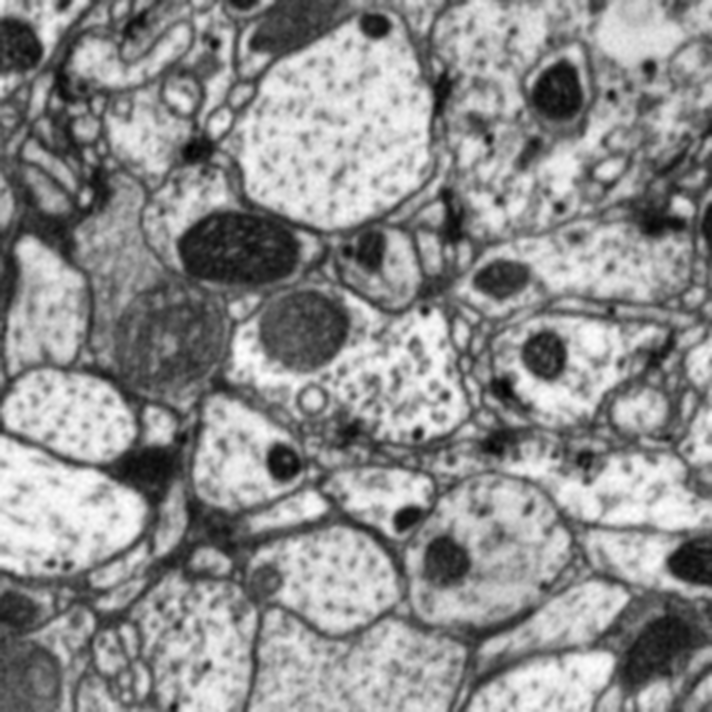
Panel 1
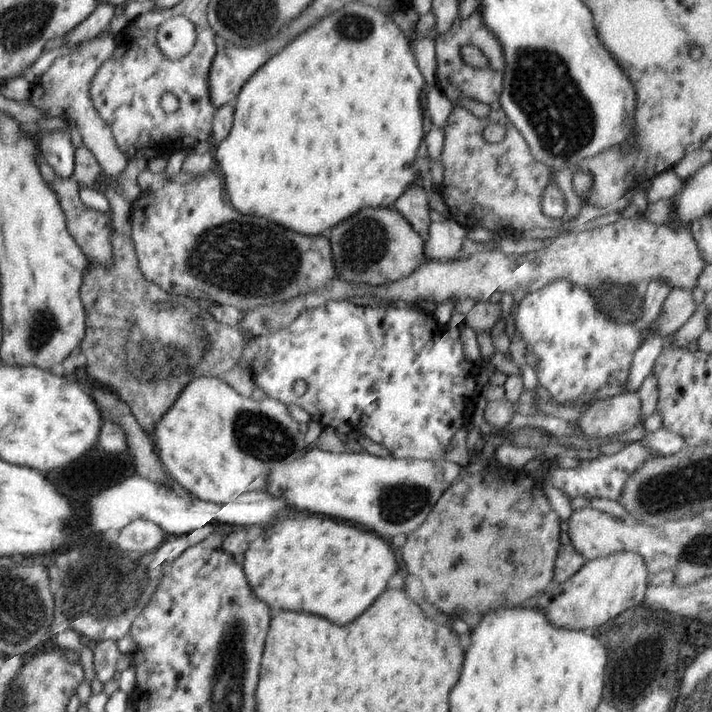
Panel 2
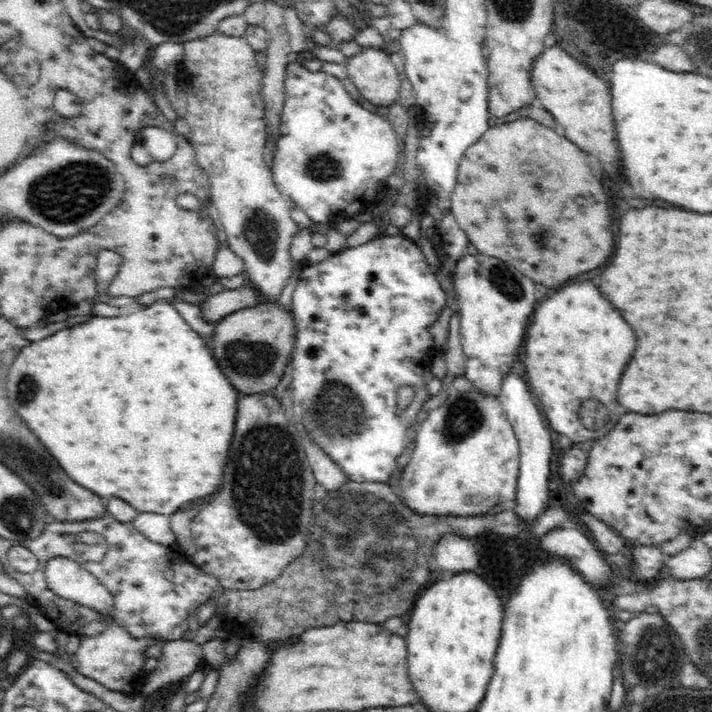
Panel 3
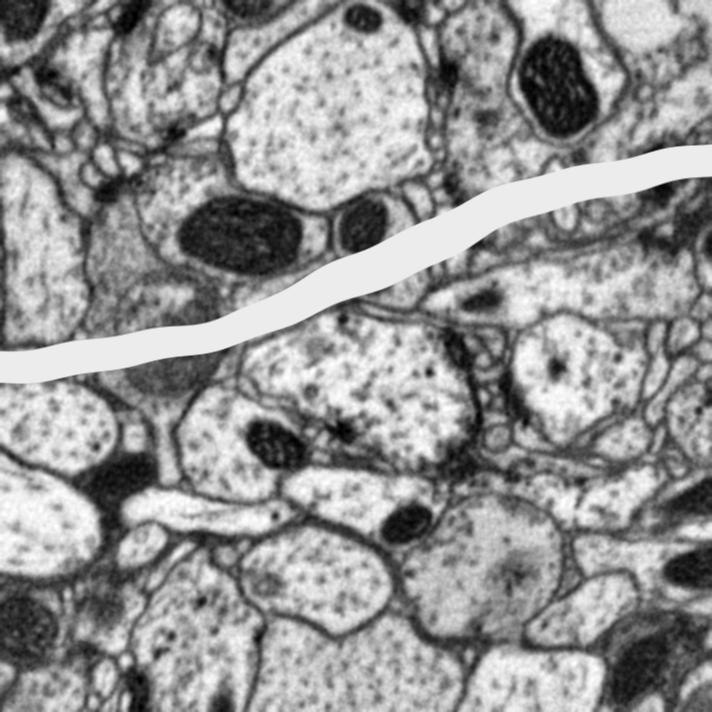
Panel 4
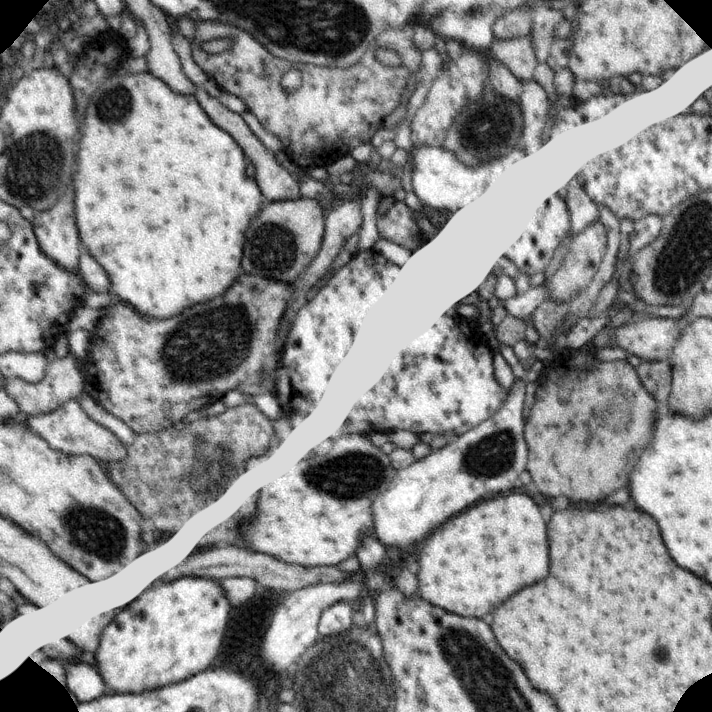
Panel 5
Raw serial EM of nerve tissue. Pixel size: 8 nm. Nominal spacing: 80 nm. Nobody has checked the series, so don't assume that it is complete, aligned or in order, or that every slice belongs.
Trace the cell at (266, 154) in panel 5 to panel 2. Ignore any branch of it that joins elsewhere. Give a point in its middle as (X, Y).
(414, 206)

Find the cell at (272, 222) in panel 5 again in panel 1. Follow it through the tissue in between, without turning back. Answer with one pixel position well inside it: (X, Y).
(381, 261)

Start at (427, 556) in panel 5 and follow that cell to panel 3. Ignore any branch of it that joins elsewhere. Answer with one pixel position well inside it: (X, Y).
(577, 344)

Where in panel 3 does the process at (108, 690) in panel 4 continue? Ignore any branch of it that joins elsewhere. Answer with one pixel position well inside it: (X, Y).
(696, 561)

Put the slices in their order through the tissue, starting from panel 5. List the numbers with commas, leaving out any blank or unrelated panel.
5, 2, 4, 3, 1

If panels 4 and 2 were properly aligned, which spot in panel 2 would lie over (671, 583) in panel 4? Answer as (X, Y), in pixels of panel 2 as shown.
(677, 569)

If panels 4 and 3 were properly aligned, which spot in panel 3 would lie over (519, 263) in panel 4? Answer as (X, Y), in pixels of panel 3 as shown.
(220, 217)

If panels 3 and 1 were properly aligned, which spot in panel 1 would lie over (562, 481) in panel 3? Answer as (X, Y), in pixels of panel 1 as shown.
(203, 542)

